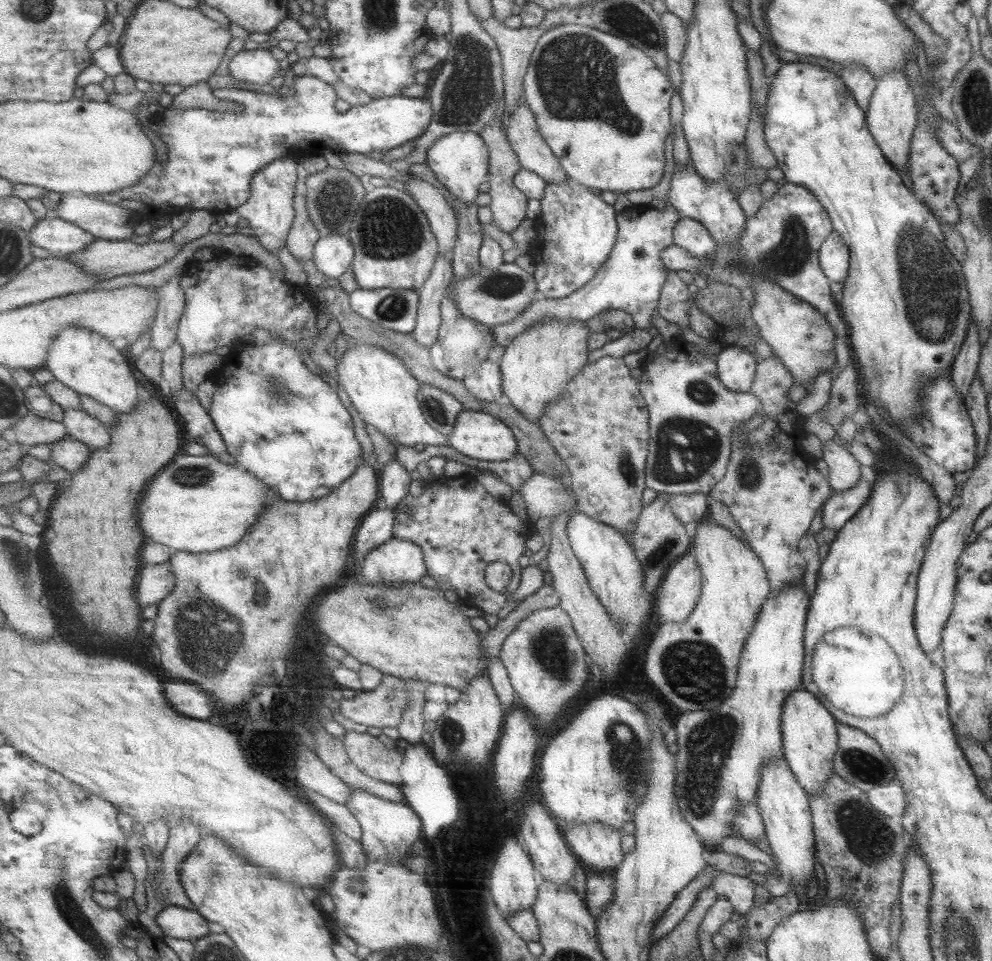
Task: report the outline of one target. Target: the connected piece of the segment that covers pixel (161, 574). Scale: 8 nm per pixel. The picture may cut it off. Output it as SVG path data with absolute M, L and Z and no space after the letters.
M172 561L162 564L148 563L140 580L140 602L147 607L159 604L176 591L178 576L174 574Z

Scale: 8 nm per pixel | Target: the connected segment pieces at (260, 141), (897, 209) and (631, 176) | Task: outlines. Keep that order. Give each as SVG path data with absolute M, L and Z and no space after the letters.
M299 69L296 78L296 83L290 85L290 91L287 98L284 96L280 96L277 90L266 90L266 92L258 93L256 91L248 90L248 89L227 89L222 88L215 91L215 95L218 99L223 101L234 101L244 107L244 111L237 111L237 112L216 112L216 110L206 110L206 108L192 108L187 110L167 110L166 115L166 124L162 124L162 132L160 133L160 137L164 142L167 144L167 148L170 150L170 158L166 164L159 164L156 162L154 166L154 171L144 179L144 181L138 182L138 185L129 186L129 188L124 188L120 192L113 192L112 194L100 194L98 197L101 199L118 203L124 205L125 207L131 208L133 210L133 217L135 218L136 222L140 222L144 219L148 220L150 217L162 219L166 216L176 215L182 211L195 211L195 210L202 210L206 209L209 211L214 212L215 214L223 214L229 211L236 210L240 205L245 205L248 202L248 199L252 196L253 193L253 183L256 174L265 170L274 162L282 157L288 156L288 154L292 152L298 151L300 146L304 146L304 140L315 141L320 145L324 145L330 149L337 150L338 152L348 151L348 152L357 152L357 153L364 153L369 155L370 152L373 150L392 150L392 148L398 148L398 146L404 146L406 142L410 142L410 140L416 140L425 135L428 132L428 129L431 128L431 124L435 121L435 110L434 104L429 99L426 98L410 98L410 96L397 95L396 97L388 97L384 99L375 99L372 104L367 106L353 106L348 112L340 112L338 110L338 100L340 100L340 96L338 94L338 89L331 85L329 82L324 81L322 78L318 78L306 70Z
M786 62L782 63L777 74L770 80L766 102L765 139L771 151L778 161L778 167L784 172L785 180L793 184L804 186L822 203L828 211L833 230L836 231L844 244L848 246L850 255L849 273L843 282L843 297L838 301L839 311L843 315L843 320L849 326L849 336L847 342L850 346L850 353L855 362L859 365L861 378L861 392L866 398L866 404L876 404L876 408L886 410L891 418L891 426L894 430L899 430L905 418L915 418L921 414L923 406L923 388L929 378L935 378L939 374L946 374L951 371L956 355L960 352L964 339L966 338L969 322L971 321L971 302L969 301L969 289L964 278L962 263L956 260L948 247L945 245L943 229L938 222L937 216L930 210L928 205L908 189L900 178L898 171L890 165L884 156L882 149L877 145L866 120L866 113L858 107L854 97L844 85L844 81L839 76L833 74L831 70L826 70L820 66L809 64L808 62Z
M565 24L540 40L525 87L528 105L537 115L543 135L572 179L598 192L623 193L649 189L662 180L666 164L664 144L671 132L670 101L676 89L644 50L596 28Z

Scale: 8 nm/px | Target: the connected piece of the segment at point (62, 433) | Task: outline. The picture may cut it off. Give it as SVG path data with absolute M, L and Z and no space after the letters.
M34 413L20 420L12 430L18 442L29 447L38 446L38 444L54 444L70 436L65 422L44 418Z

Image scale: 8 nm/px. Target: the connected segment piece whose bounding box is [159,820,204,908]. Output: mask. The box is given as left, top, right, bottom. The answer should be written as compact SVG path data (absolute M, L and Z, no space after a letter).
M187 820L171 830L171 841L163 854L163 881L159 884L159 890L165 892L166 901L172 905L184 908L196 905L183 883L183 866L202 838L202 827Z

